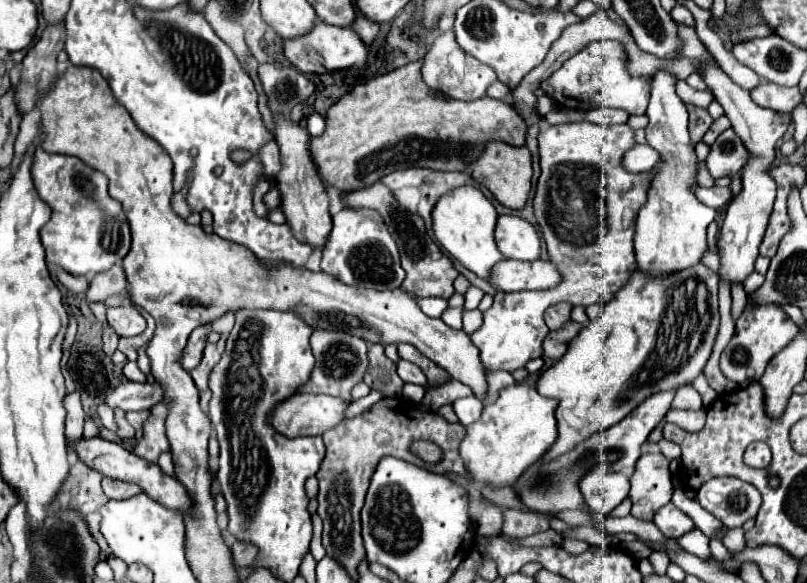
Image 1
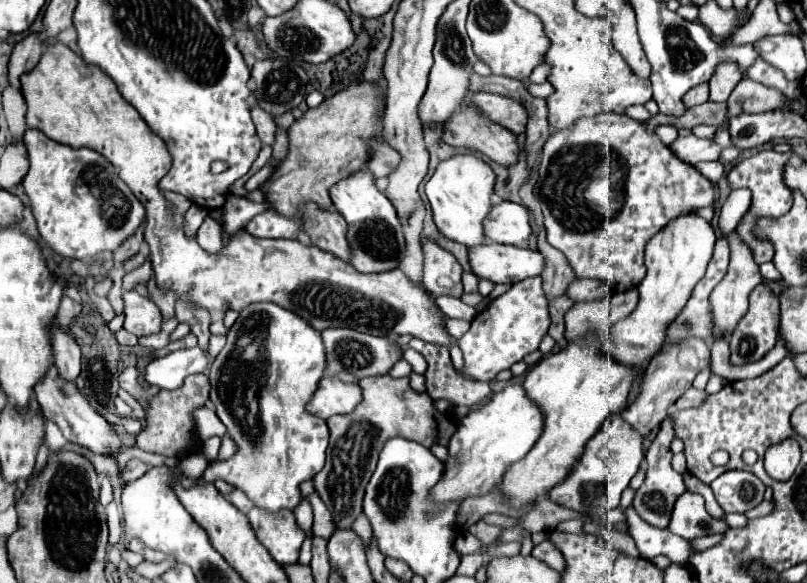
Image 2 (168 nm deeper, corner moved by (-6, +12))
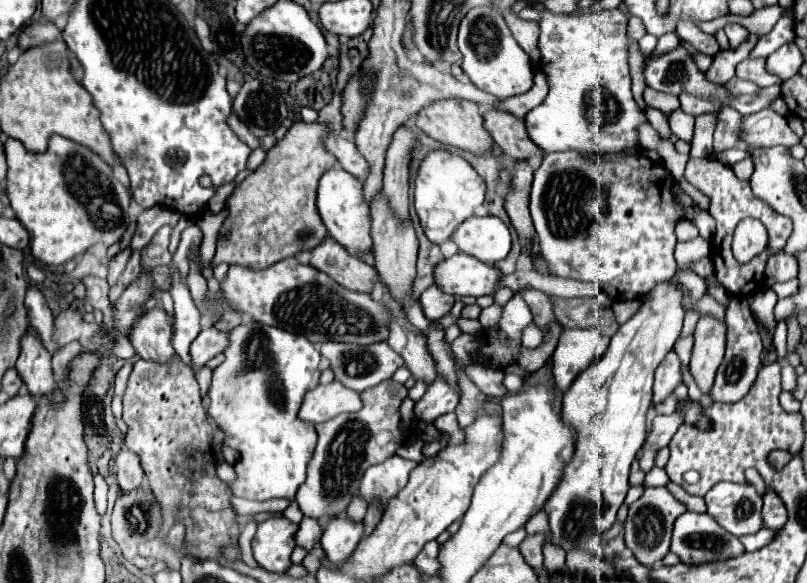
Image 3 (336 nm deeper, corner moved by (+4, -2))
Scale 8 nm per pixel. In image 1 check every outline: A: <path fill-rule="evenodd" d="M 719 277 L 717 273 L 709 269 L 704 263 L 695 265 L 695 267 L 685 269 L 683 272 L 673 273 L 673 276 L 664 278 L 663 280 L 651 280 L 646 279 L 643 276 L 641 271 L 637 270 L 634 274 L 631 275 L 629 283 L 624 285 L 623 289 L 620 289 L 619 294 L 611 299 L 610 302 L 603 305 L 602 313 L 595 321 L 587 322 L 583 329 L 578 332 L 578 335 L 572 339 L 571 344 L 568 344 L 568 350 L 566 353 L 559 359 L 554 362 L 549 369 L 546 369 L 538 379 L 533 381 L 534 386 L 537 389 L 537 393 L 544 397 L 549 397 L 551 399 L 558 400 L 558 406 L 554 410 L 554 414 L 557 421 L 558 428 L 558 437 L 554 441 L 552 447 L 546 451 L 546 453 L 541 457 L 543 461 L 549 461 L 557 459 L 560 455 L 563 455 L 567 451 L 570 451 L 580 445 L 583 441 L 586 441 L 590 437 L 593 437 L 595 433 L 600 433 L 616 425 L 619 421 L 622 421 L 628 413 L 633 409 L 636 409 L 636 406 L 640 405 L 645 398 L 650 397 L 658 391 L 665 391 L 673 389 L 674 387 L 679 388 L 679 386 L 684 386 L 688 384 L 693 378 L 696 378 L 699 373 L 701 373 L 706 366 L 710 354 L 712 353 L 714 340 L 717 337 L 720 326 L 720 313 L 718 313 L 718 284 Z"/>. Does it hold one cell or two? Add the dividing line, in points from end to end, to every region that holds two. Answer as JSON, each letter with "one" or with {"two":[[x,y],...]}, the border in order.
{"A":"one"}

